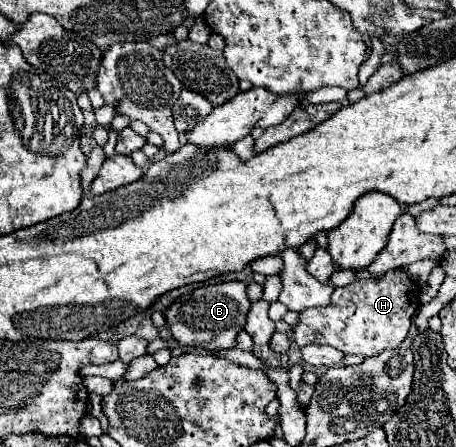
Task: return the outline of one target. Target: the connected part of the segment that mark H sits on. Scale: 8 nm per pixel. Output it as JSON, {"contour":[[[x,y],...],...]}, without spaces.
{"contour":[[[365,269],[355,271],[357,279],[345,287],[337,287],[327,307],[315,307],[299,313],[299,323],[291,327],[293,341],[299,347],[317,343],[329,345],[345,355],[373,357],[385,349],[397,349],[407,337],[411,319],[419,309],[419,283],[409,279],[407,271],[393,269],[383,277],[371,277]]]}

